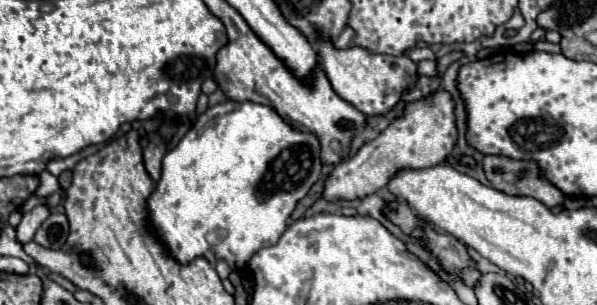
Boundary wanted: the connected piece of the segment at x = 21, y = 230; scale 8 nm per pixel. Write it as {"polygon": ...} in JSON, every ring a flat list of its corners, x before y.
{"polygon":[[34,207,32,211,28,211,28,213,24,213,22,215,22,221,20,221,20,225,16,227,16,241,20,243,20,245,24,245,24,243,30,243,32,239,34,239,34,233,36,233,36,229,44,223,44,219,50,215,50,209,48,207]]}

